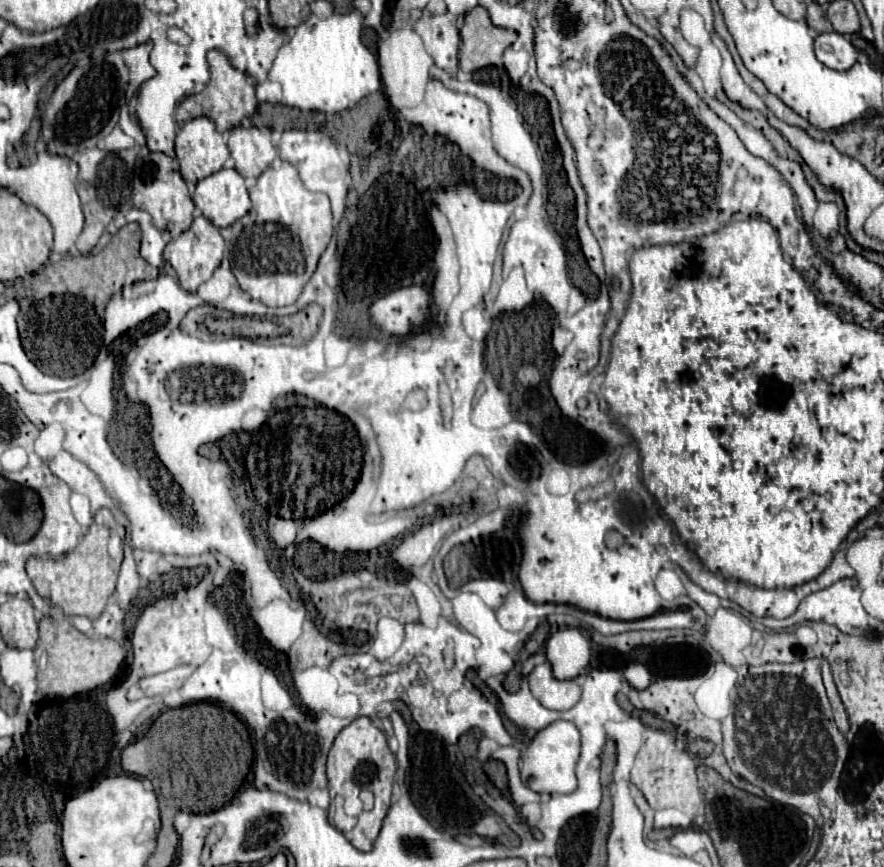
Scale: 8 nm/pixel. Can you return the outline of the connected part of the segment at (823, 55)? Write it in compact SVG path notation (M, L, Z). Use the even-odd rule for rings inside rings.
M822 32L814 38L816 58L832 70L848 70L856 60L856 48L844 34L838 32Z

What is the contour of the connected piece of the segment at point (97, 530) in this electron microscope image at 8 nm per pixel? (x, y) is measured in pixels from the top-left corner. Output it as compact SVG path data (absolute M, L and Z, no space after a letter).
M102 508L94 516L88 534L72 552L68 552L58 560L46 562L44 568L50 588L50 602L54 606L60 606L66 616L86 616L92 620L98 618L116 586L118 566L122 562L122 540L124 540L124 526L120 526L114 520L110 510Z

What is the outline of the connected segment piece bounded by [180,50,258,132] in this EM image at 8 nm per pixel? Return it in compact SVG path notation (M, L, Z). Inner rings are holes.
M210 50L208 52L208 66L210 66L210 84L206 88L206 98L204 100L210 100L212 106L208 106L210 102L206 102L206 108L200 104L200 98L196 100L196 108L182 108L180 106L180 122L188 122L190 118L196 118L196 116L208 116L210 120L214 120L218 132L226 132L226 130L232 130L234 126L238 126L242 122L242 118L248 118L254 114L256 106L258 106L258 100L254 96L252 90L248 90L246 86L246 78L242 72L238 72L236 68L232 68L232 64L228 62L228 58L220 52L220 50Z

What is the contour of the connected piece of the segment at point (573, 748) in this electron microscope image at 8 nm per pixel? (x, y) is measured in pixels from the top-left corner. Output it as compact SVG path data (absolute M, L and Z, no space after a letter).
M556 720L542 728L522 758L522 782L534 792L570 794L576 790L576 762L580 758L580 732L568 720Z

